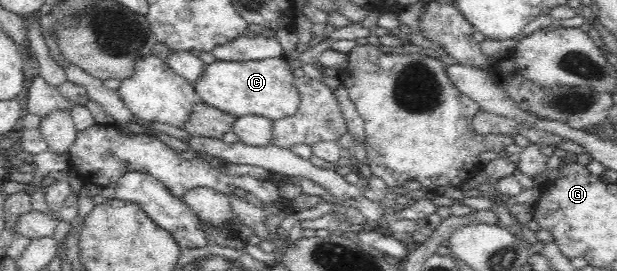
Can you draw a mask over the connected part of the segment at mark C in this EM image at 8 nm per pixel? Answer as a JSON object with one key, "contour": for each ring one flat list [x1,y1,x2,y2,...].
{"contour":[[284,58,243,62,216,60,205,67,202,77,195,83,194,88,200,101,235,118,256,114,270,121,276,121,294,115,301,104,294,74]]}

